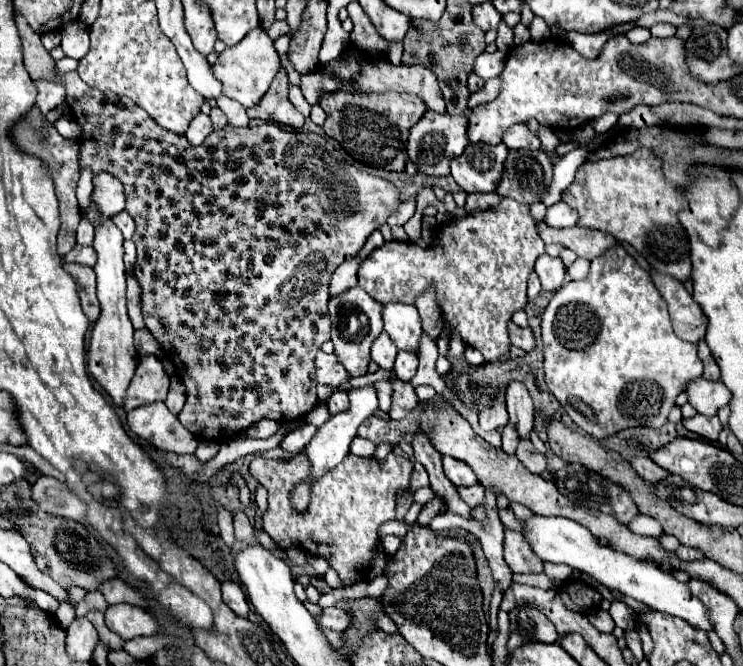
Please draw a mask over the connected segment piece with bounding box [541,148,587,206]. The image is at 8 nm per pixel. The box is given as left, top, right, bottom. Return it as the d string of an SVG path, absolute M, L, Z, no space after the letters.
M575 148L573 152L561 156L555 164L553 164L553 182L549 188L549 194L545 194L545 198L541 200L545 206L553 206L561 200L563 190L573 182L577 166L581 166L581 162L587 160L587 150L585 148Z

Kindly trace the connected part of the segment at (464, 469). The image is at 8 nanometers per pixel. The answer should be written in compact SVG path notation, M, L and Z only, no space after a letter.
M443 456L443 470L445 470L445 476L455 486L473 486L473 484L477 484L477 476L473 474L471 466L467 466L461 460L455 460L451 456Z

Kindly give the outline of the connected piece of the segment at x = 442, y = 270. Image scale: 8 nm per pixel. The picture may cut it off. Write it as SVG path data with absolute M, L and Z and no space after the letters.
M503 198L497 208L473 212L463 220L449 220L435 230L435 242L423 250L411 242L385 242L359 264L357 284L377 302L413 304L427 284L435 282L437 304L451 328L459 328L463 342L483 352L487 362L503 356L511 342L507 322L527 304L527 278L535 260L545 252L529 208Z

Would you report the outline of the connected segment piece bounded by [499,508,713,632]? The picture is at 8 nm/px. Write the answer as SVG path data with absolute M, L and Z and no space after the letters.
M503 508L499 510L499 520L507 530L517 530L525 534L525 540L529 542L529 546L533 546L533 552L543 562L567 564L579 572L593 576L599 584L607 586L609 590L617 590L625 596L631 596L637 602L643 602L657 612L677 616L687 624L691 624L693 628L701 628L707 632L713 630L713 622L709 622L705 604L689 592L687 584L679 582L671 572L665 572L661 566L657 566L657 562L641 562L639 558L629 558L629 554L621 554L611 546L599 544L599 540L589 538L593 534L585 526L569 518L545 518L535 514L529 520L521 520L513 514L511 508Z

